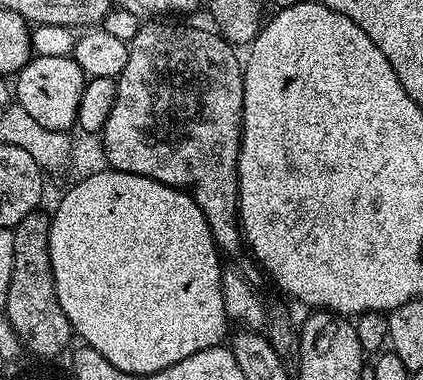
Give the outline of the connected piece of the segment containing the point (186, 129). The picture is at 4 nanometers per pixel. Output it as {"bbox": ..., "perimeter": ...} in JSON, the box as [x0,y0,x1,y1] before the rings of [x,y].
{"bbox":[99,19,263,286],"perimeter":[[[159,19],[144,22],[139,31],[136,32],[135,39],[128,44],[127,64],[119,77],[116,78],[117,94],[115,95],[115,107],[111,107],[111,115],[107,115],[105,128],[99,134],[100,143],[105,149],[108,168],[118,173],[130,173],[131,175],[143,175],[147,179],[155,179],[164,185],[170,185],[176,189],[181,189],[195,199],[199,211],[207,219],[211,227],[213,241],[217,245],[217,251],[227,262],[228,268],[247,279],[254,285],[260,286],[263,281],[263,273],[256,261],[253,260],[245,243],[245,236],[241,233],[241,222],[237,215],[237,160],[241,150],[241,120],[243,119],[243,77],[244,68],[234,46],[214,30],[201,29],[199,27],[187,27],[185,25],[175,25],[173,23],[161,23]]]}

